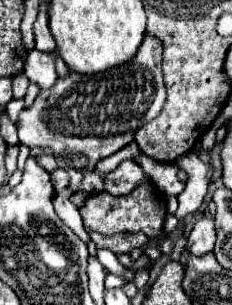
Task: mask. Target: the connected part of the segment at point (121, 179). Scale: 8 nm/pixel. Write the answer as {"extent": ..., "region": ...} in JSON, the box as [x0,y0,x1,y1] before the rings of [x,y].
{"extent":[103,160,149,194],"region":[[[125,160],[113,172],[109,172],[103,180],[105,180],[105,192],[127,194],[139,182],[149,180],[149,176],[145,176],[145,172],[141,170],[139,164],[135,164],[133,160]]]}

